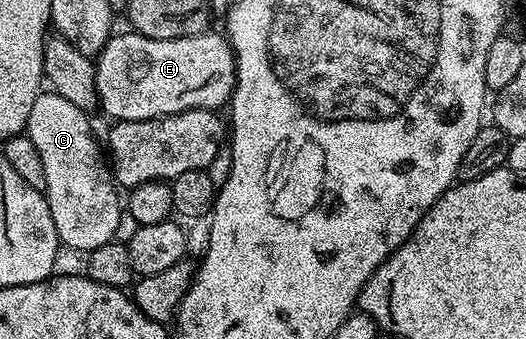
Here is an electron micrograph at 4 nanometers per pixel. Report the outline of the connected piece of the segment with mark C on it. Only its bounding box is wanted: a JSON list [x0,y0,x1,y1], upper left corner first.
[25,93,125,253]

